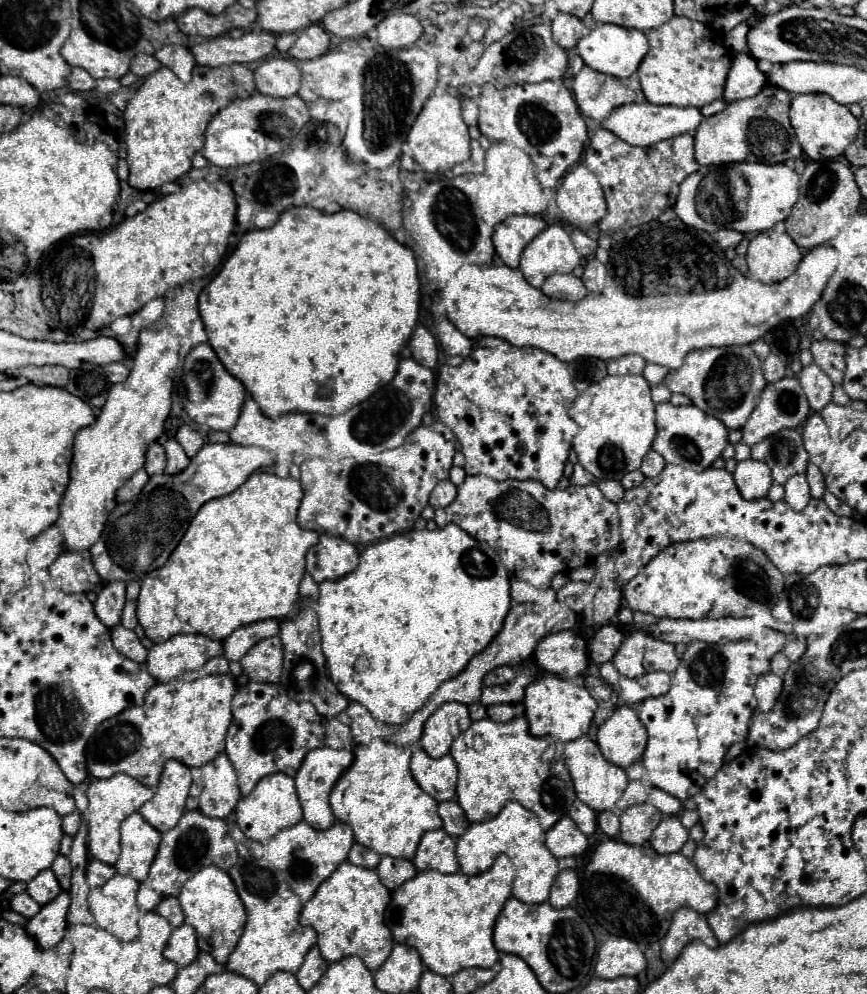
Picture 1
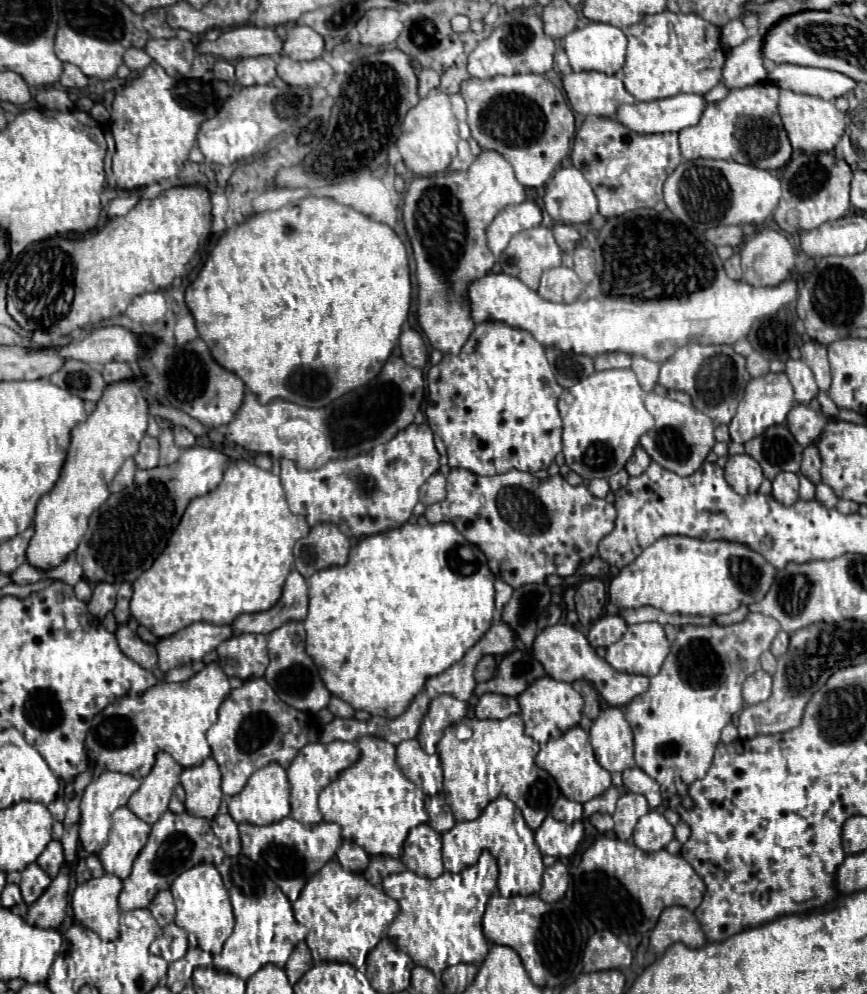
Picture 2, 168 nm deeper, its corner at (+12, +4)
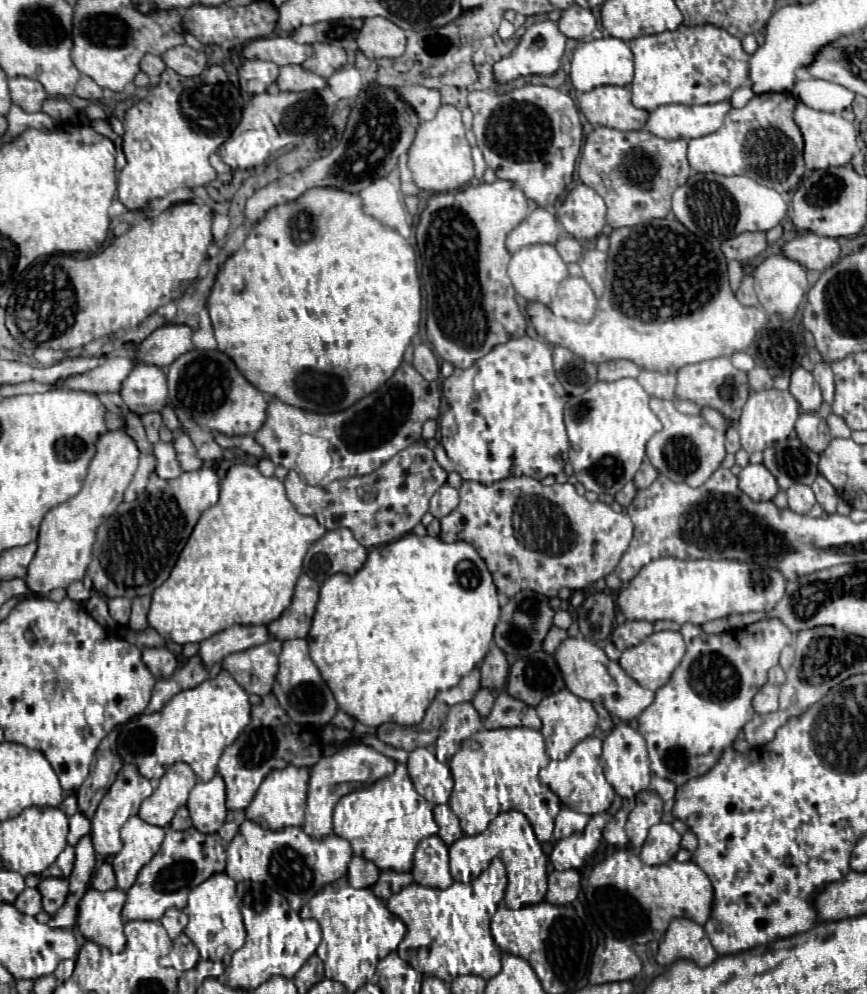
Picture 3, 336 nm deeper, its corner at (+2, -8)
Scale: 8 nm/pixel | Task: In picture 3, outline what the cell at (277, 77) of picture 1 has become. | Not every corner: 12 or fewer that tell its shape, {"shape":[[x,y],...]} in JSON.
{"shape":[[242,61],[240,89],[249,95],[266,93],[278,79],[278,65]]}

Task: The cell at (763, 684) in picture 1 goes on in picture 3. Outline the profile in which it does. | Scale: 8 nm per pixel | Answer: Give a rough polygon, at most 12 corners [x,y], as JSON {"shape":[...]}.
{"shape":[[766,683],[752,699],[756,713],[778,709],[780,687]]}

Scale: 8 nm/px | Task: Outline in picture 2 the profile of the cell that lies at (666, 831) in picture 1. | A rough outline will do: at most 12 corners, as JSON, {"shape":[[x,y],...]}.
{"shape":[[658,811],[638,819],[632,839],[642,851],[660,851],[674,827]]}

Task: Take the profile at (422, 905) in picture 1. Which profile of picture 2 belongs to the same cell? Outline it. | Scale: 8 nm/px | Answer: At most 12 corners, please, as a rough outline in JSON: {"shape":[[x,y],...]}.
{"shape":[[488,851],[458,875],[388,875],[390,941],[440,975],[480,965]]}

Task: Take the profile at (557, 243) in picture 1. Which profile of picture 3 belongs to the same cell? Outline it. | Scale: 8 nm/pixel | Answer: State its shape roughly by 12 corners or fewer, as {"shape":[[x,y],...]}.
{"shape":[[554,245],[512,255],[508,275],[526,301],[550,305],[568,267]]}

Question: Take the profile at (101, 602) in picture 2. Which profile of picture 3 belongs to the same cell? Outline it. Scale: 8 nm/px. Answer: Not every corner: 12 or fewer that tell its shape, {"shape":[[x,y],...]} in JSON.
{"shape":[[108,599],[110,615],[118,625],[128,625],[130,599]]}

